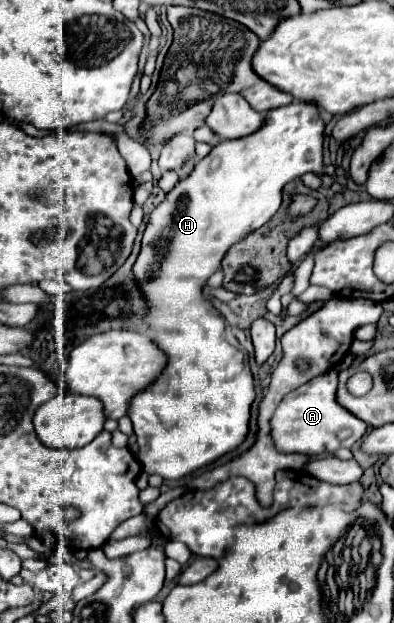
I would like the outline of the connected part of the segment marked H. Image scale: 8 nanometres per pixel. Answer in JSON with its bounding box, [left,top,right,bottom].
[126,101,337,479]

